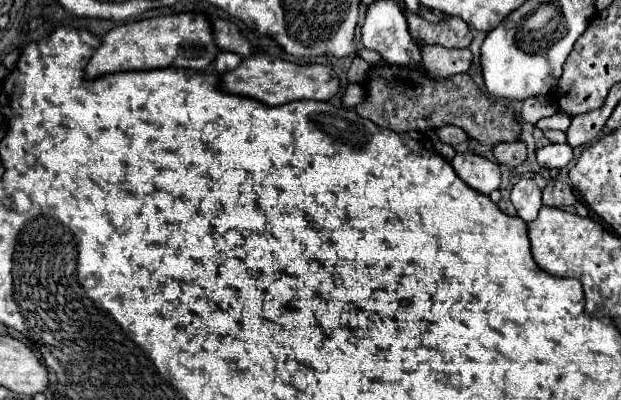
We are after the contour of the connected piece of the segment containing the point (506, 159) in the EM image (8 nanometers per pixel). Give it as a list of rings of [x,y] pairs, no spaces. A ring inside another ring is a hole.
[[[514,141],[514,143],[498,143],[492,149],[496,161],[500,165],[508,165],[508,167],[516,167],[526,159],[526,143],[524,141]]]

